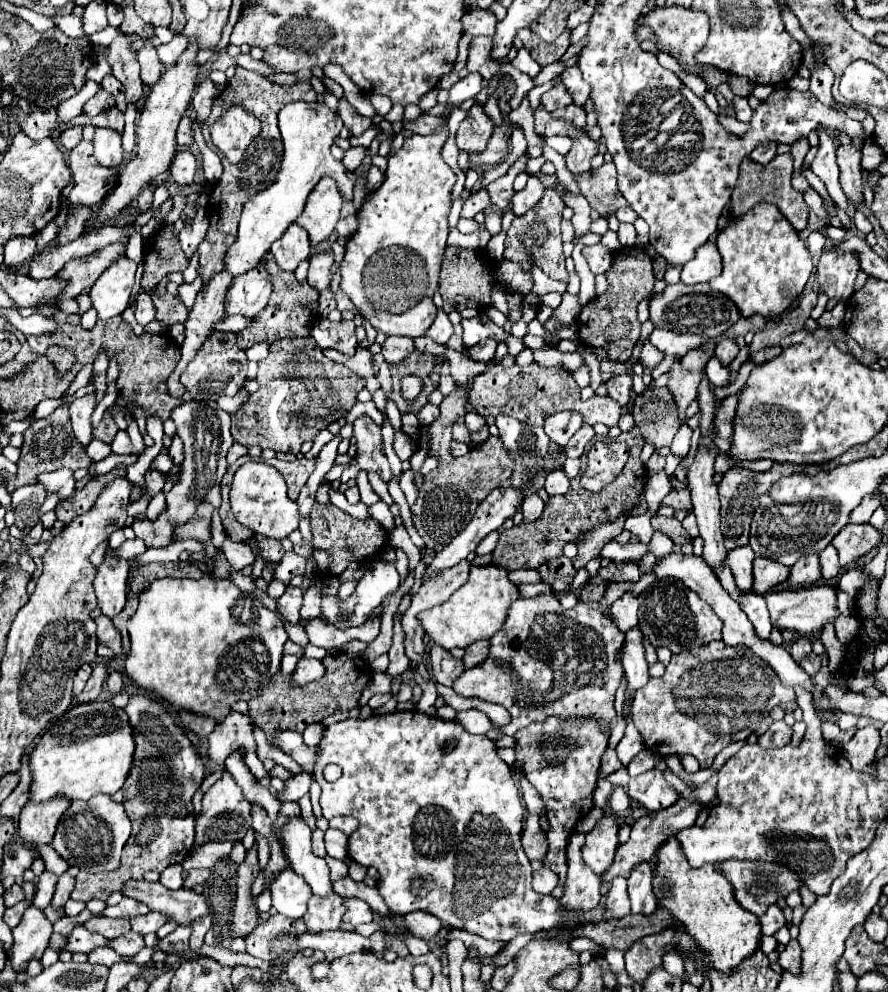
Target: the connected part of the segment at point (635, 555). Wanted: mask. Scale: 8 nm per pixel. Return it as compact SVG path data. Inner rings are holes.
M608 541L602 551L600 557L610 557L612 561L628 561L628 559L642 559L646 553L650 553L648 545L644 543L636 543L636 545L620 545L616 541Z

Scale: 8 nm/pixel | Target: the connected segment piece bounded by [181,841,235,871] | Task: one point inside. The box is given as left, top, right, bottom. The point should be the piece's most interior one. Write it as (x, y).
(205, 856)

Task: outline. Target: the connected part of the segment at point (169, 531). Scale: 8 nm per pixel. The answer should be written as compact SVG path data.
M184 401L180 407L172 409L170 419L176 425L176 435L184 441L182 473L180 481L166 493L166 509L154 521L134 521L136 537L140 537L148 547L170 545L174 541L174 531L196 515L198 503L205 501L219 509L220 483L228 467L226 453L234 443L230 435L230 415L222 411L214 401Z

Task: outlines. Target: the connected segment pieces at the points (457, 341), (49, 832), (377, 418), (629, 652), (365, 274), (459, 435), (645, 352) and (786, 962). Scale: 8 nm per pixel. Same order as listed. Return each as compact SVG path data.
M456 324L453 326L453 329L454 329L453 335L451 336L446 346L449 349L459 350L459 352L461 352L463 350L462 326L461 324Z
M58 797L50 799L46 803L40 803L40 805L28 803L22 809L20 821L18 821L22 841L28 845L52 843L56 825L68 807L70 807L70 801L58 799Z
M373 401L357 402L356 405L346 414L345 419L348 423L353 423L358 417L368 415L374 423L382 426L384 416L379 412Z
M634 627L626 633L626 641L624 641L622 667L624 667L624 677L626 677L626 705L630 705L634 691L644 687L650 677L648 663L644 659L644 647L640 639L642 639L640 629Z
M448 127L438 129L426 137L412 135L404 139L402 149L388 159L384 183L364 199L360 211L356 213L358 229L346 241L346 253L340 263L340 289L350 297L360 315L384 335L420 337L436 317L436 305L432 297L438 289L438 275L448 239L452 187L456 183L454 171L440 157L440 149L446 143L446 137Z
M462 417L454 423L454 439L456 439L456 441L464 441L464 443L468 443L470 447L476 447L476 445L470 441L470 433L468 433L468 429L464 427Z
M646 341L644 349L642 349L642 353L640 353L640 359L642 359L642 363L644 363L646 367L654 369L654 367L664 359L664 353L662 353L662 351L658 351L652 343L648 343L648 341Z
M790 939L790 943L788 943L788 945L784 947L784 951L780 953L778 963L780 963L784 969L796 973L798 967L800 967L800 953L802 953L802 949L800 949L798 941L796 941L796 939Z

